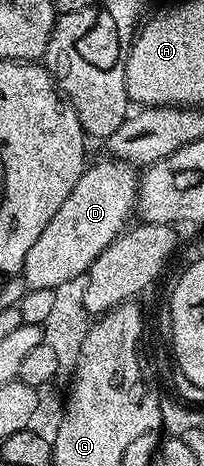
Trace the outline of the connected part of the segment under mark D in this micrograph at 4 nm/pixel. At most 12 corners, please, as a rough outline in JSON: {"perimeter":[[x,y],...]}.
{"perimeter":[[90,163],[19,273],[61,290],[126,231],[134,165]]}

